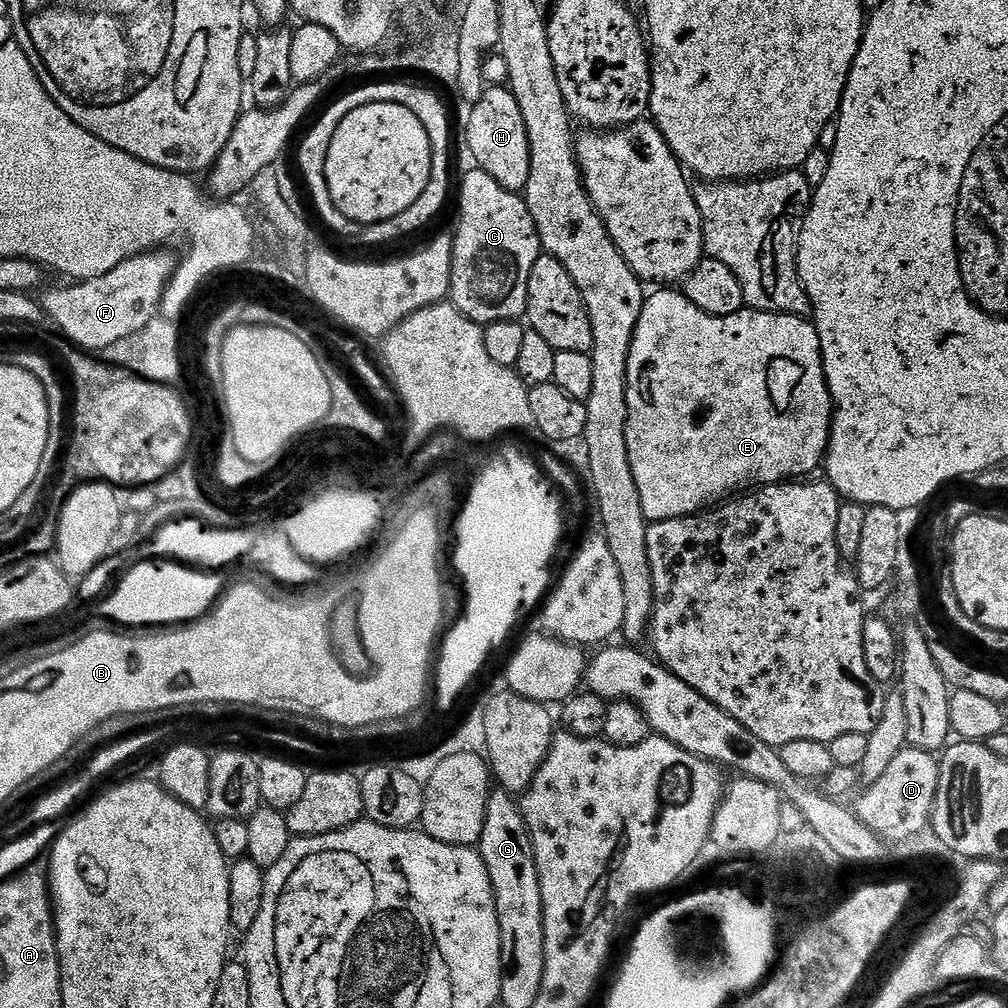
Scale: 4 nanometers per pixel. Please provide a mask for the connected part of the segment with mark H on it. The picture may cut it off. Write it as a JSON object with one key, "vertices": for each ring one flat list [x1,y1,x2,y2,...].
{"vertices":[[485,87,480,100,471,105,472,113,468,116,468,148,472,151,475,167,486,170,494,182,506,186,506,190,523,193,526,182,530,178,530,142,526,138,526,122,522,122,522,110,518,110,518,102,511,88]]}

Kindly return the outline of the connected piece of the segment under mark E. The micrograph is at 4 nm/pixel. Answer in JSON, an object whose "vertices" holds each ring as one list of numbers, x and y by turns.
{"vertices":[[656,290,653,296,651,293,645,299,642,314,638,314,638,326,634,330,628,359,628,425,626,426,630,470,638,486,638,498,642,498,645,520,655,522,679,516,694,516,727,501,733,494,740,494,745,490,759,490,765,484,796,482,801,478,811,477,808,475,824,463,831,433,832,395,824,377,820,339,816,333,816,325,811,319,803,316,787,316,784,312,755,310,735,312,729,316,711,316,698,310,698,306,687,300,680,290]]}

